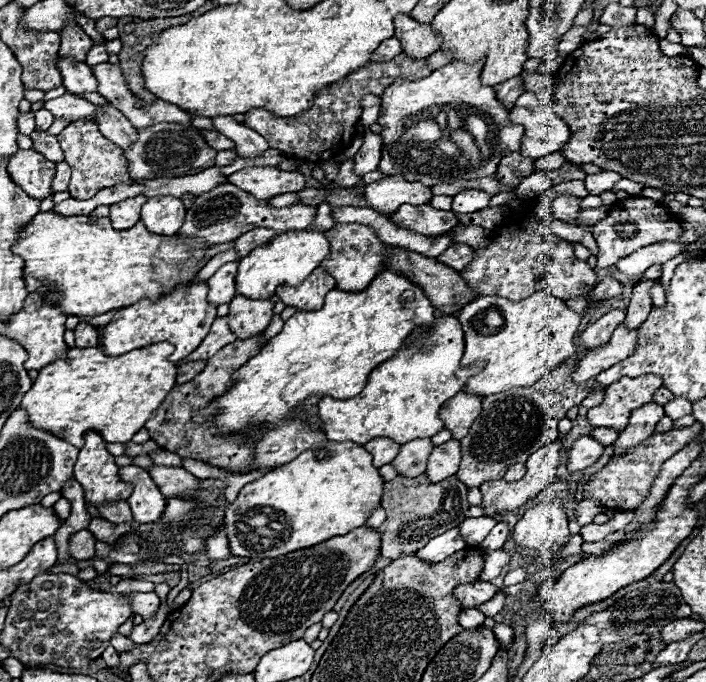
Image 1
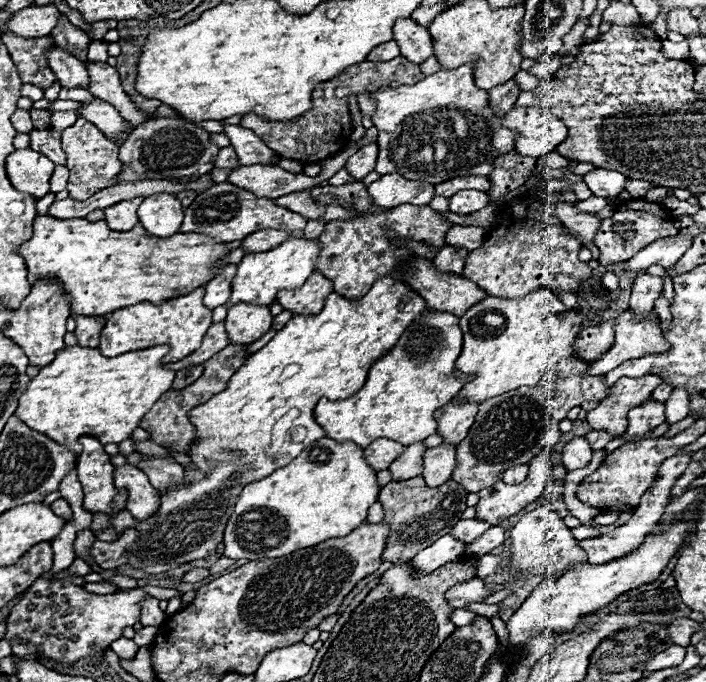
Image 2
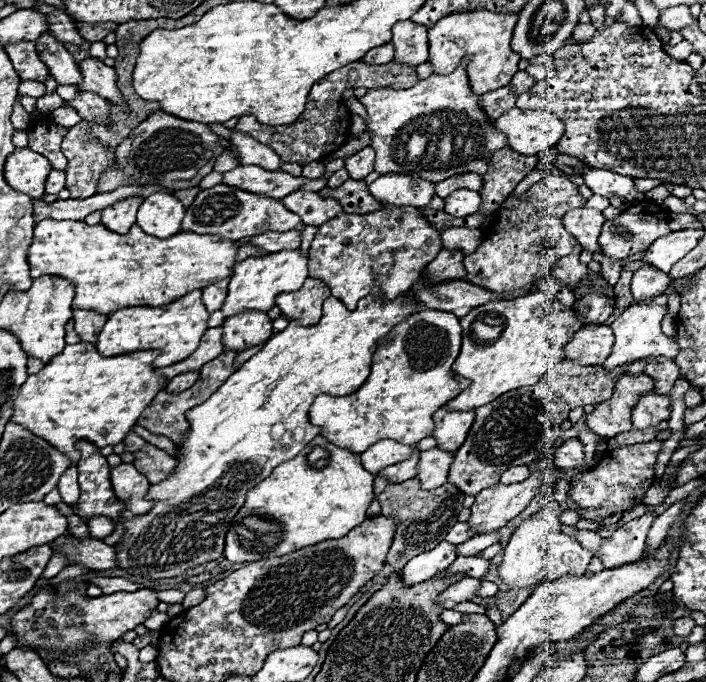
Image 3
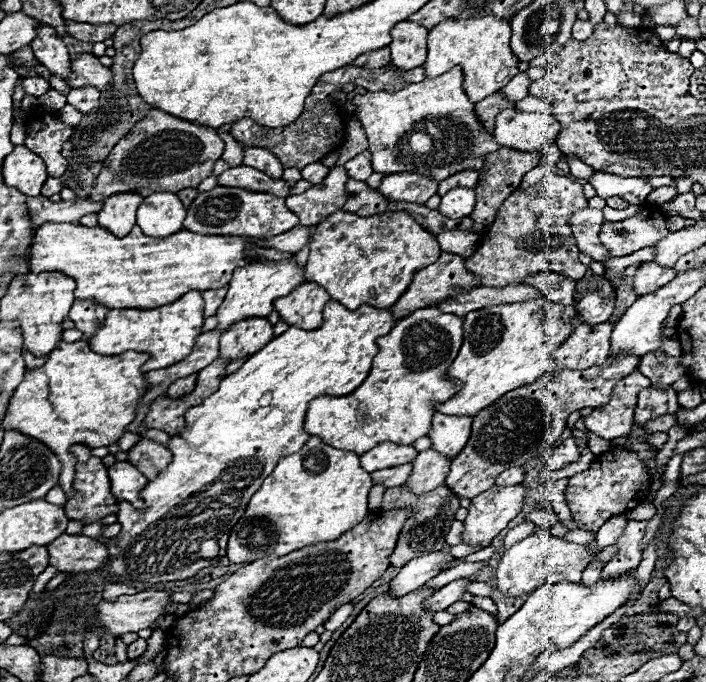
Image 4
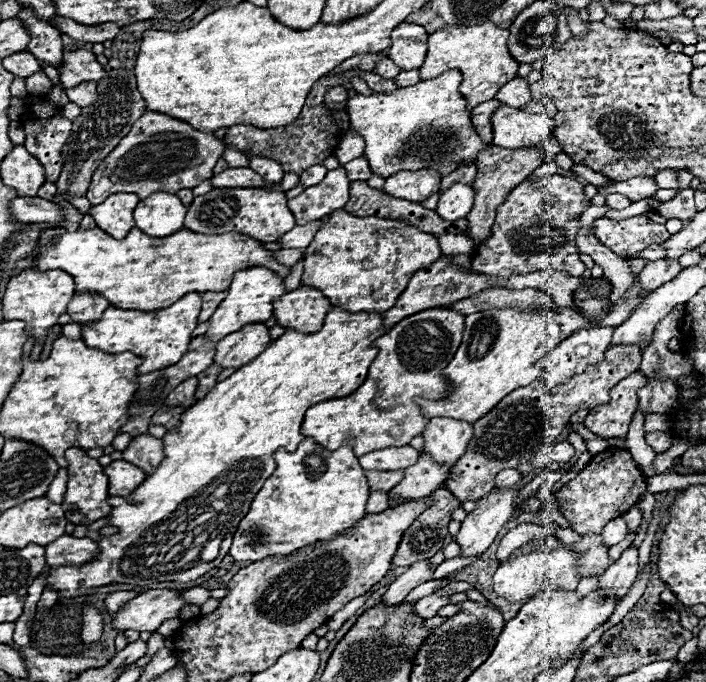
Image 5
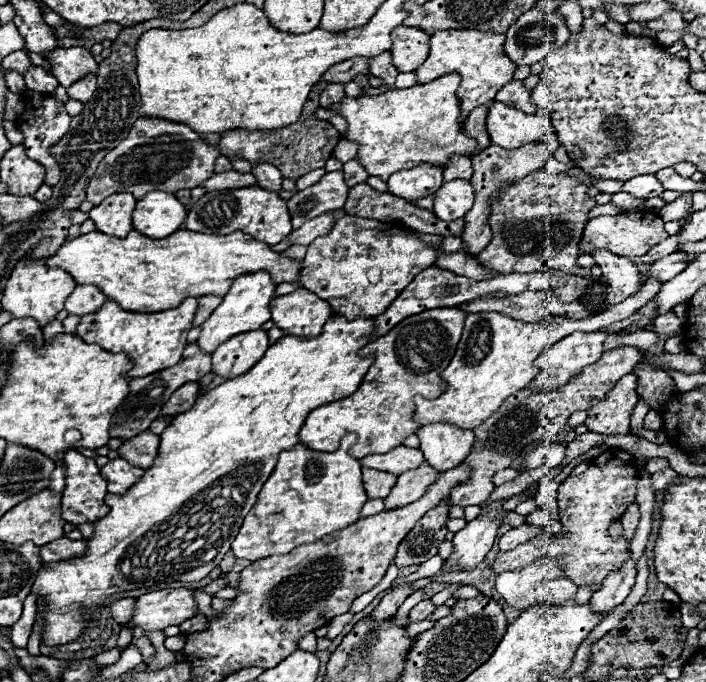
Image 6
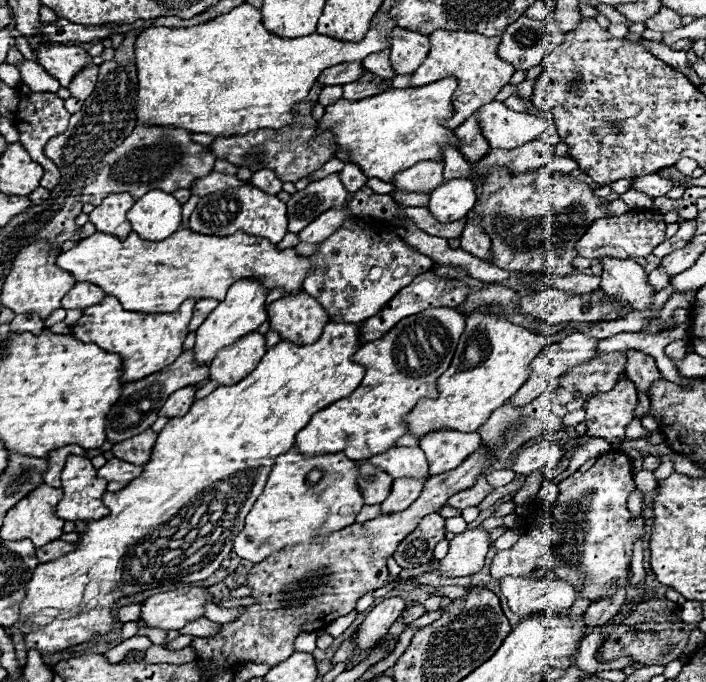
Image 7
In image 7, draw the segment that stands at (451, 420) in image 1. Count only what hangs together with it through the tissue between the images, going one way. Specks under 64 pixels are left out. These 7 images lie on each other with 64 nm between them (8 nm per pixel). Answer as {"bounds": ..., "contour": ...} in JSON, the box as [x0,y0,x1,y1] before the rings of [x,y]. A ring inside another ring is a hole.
{"bounds":[420,430,480,474],"contour":[[[438,430],[420,438],[420,448],[424,450],[430,474],[440,474],[456,468],[480,446],[480,436],[476,432],[456,432]]]}

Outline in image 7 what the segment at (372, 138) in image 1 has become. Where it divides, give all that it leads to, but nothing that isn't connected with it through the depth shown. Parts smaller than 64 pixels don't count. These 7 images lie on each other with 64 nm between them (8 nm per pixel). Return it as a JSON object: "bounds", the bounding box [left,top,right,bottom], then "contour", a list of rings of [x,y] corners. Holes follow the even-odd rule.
{"bounds":[340,164,368,194],"contour":[[[346,164],[344,170],[340,172],[340,180],[344,188],[352,194],[352,192],[358,192],[362,186],[366,186],[368,178],[362,174],[362,170],[356,164]]]}

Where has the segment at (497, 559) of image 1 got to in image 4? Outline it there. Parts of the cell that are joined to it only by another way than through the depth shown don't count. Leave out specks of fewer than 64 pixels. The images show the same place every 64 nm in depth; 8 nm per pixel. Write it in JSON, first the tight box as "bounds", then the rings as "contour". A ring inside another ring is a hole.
{"bounds":[424,562,482,590],"contour":[[[462,562],[462,564],[454,566],[452,570],[446,570],[446,572],[434,576],[432,580],[428,580],[428,584],[424,588],[436,588],[438,590],[438,588],[442,588],[454,580],[460,580],[460,578],[466,578],[466,576],[480,572],[480,568],[482,568],[482,562]]]}

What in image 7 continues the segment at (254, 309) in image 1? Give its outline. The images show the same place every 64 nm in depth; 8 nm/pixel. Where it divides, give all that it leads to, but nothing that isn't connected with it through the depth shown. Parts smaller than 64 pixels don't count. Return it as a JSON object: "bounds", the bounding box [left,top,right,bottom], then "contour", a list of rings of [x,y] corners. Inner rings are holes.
{"bounds":[210,332,266,384],"contour":[[[252,332],[244,338],[240,338],[236,344],[222,348],[216,358],[210,364],[210,380],[220,384],[236,384],[236,380],[242,380],[256,368],[260,362],[260,356],[266,352],[264,336],[258,332]]]}

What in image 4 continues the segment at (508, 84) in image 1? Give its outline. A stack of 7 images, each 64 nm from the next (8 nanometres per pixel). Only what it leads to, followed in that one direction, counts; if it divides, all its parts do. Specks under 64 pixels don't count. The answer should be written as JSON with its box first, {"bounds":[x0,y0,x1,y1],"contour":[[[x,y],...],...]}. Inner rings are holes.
{"bounds":[476,92,512,134],"contour":[[[500,92],[476,102],[476,116],[480,116],[480,122],[484,122],[484,128],[488,128],[488,132],[492,134],[494,130],[494,118],[498,116],[500,110],[510,108],[512,102],[508,102]]]}

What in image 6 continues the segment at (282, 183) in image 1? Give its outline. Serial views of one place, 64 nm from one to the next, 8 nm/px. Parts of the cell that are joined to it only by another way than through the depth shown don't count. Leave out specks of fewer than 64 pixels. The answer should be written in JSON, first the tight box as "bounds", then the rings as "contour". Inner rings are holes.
{"bounds":[202,170,256,192],"contour":[[[232,170],[232,172],[210,176],[208,180],[204,180],[202,188],[210,192],[210,190],[224,190],[224,188],[244,188],[244,186],[254,186],[254,184],[256,184],[256,178],[252,174],[240,174]]]}

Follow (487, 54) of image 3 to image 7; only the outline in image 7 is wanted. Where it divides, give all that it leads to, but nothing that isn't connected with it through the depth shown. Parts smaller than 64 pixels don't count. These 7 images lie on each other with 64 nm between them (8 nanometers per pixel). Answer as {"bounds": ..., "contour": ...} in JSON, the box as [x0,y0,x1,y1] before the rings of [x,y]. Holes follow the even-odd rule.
{"bounds":[410,30,516,128],"contour":[[[434,30],[430,34],[430,52],[424,64],[412,74],[410,88],[424,86],[442,78],[456,78],[458,88],[454,92],[454,116],[452,120],[444,120],[446,128],[458,128],[464,120],[468,120],[480,106],[492,102],[502,86],[508,84],[510,76],[516,72],[512,64],[500,60],[496,56],[500,44],[500,36],[486,38],[474,32],[450,32],[450,30]]]}

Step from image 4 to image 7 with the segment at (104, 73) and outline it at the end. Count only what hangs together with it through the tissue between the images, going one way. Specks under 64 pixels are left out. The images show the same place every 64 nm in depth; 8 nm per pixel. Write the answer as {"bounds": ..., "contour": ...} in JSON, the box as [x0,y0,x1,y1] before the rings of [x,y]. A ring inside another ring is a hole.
{"bounds":[32,44,92,86],"contour":[[[42,44],[40,48],[32,48],[36,54],[36,62],[62,86],[68,86],[70,80],[80,72],[92,58],[86,50],[78,46],[64,44]]]}

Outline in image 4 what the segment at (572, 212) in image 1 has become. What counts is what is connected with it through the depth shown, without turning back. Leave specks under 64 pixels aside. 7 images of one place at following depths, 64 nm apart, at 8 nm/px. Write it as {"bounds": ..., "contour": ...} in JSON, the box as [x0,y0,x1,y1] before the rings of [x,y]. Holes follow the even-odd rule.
{"bounds":[568,208,610,264],"contour":[[[584,208],[578,210],[570,216],[568,224],[574,230],[574,238],[576,238],[576,246],[580,248],[580,252],[588,254],[592,260],[606,264],[606,260],[610,258],[610,252],[604,248],[604,244],[600,244],[598,240],[598,232],[600,232],[600,224],[602,224],[604,216],[600,208]]]}

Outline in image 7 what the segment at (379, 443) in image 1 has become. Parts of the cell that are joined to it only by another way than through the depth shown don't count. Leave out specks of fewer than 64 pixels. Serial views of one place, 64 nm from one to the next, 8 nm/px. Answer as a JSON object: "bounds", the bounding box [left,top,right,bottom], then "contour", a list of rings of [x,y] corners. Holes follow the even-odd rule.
{"bounds":[370,448,428,478],"contour":[[[390,448],[388,452],[376,454],[370,458],[370,462],[384,472],[388,472],[394,478],[428,478],[428,462],[424,452],[416,448]]]}

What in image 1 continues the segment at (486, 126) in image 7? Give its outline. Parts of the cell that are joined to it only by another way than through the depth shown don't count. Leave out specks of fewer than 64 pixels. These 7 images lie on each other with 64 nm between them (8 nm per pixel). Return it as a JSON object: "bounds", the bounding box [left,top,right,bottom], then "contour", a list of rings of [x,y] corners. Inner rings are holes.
{"bounds":[512,108,570,158],"contour":[[[512,108],[512,124],[524,126],[524,138],[520,140],[520,152],[528,158],[542,158],[550,152],[558,152],[568,140],[570,130],[562,118],[546,110]]]}

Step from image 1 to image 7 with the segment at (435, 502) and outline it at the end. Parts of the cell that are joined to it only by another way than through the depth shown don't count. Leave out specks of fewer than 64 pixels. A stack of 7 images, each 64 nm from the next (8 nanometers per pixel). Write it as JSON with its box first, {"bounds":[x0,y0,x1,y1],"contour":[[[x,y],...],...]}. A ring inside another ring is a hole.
{"bounds":[394,512,444,568],"contour":[[[434,512],[422,518],[418,528],[396,548],[394,558],[402,568],[418,568],[434,558],[434,546],[444,540],[444,518]]]}

